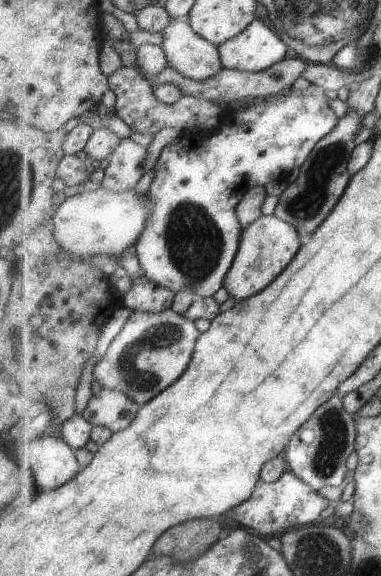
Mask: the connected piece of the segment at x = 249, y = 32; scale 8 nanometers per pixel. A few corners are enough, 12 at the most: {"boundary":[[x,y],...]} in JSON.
{"boundary":[[266,20],[218,46],[223,68],[260,72],[288,55]]}

